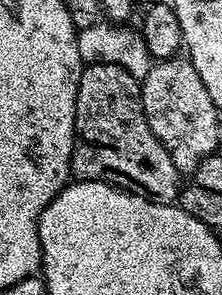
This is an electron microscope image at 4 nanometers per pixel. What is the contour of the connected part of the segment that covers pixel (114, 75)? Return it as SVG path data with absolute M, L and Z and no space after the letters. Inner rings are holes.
M85 64L77 83L71 172L77 180L114 184L149 200L171 204L180 197L183 173L171 162L171 154L155 138L145 117L141 85L127 70L114 64Z

